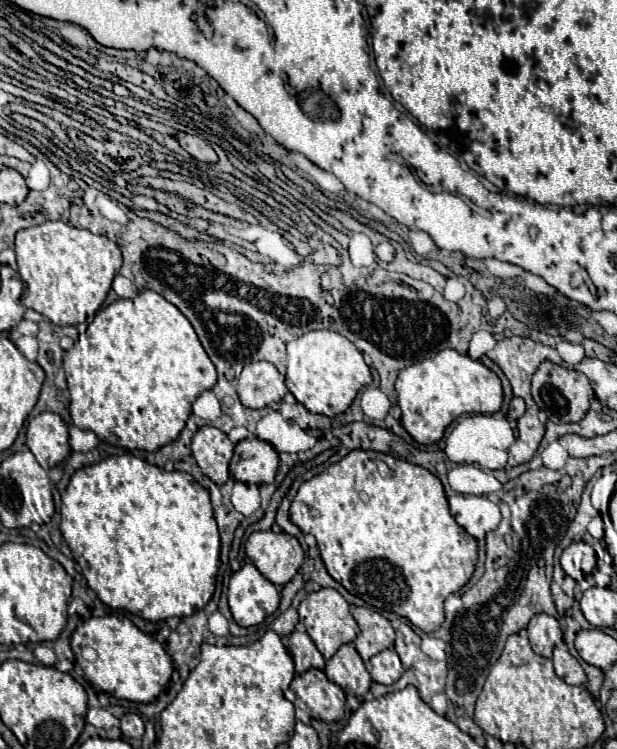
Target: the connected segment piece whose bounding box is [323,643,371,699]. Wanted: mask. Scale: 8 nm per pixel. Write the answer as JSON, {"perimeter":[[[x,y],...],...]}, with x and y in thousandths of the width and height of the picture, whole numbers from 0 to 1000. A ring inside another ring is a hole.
{"perimeter":[[[569,858],[556,861],[527,888],[527,901],[533,909],[546,912],[562,928],[572,928],[585,933],[598,925],[601,917],[601,901],[595,899],[588,880],[575,869]]]}

